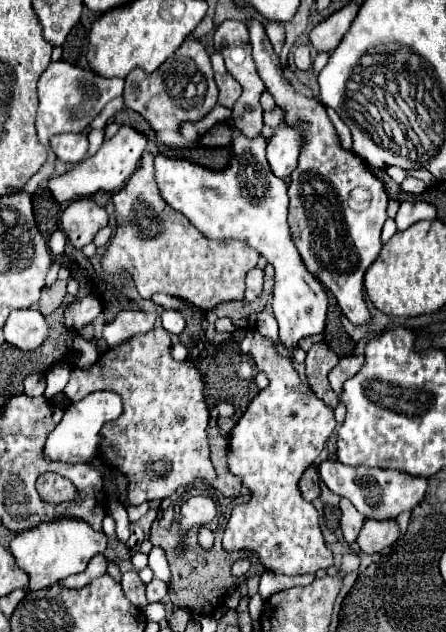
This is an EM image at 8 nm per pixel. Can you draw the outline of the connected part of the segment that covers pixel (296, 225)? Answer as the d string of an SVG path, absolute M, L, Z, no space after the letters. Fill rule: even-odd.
M250 21L248 31L254 49L252 55L266 89L272 93L276 105L284 111L286 125L300 129L304 135L298 167L292 171L292 183L288 187L288 225L292 241L300 251L306 269L334 293L342 313L354 325L366 325L370 313L362 293L362 279L382 247L380 231L388 217L388 195L384 191L384 185L366 169L364 161L358 159L358 155L340 147L334 127L326 115L326 107L314 97L304 97L296 93L292 85L284 81L278 55L274 55L264 27L258 21ZM360 185L372 191L372 203L366 211L358 213L348 207L348 193Z

